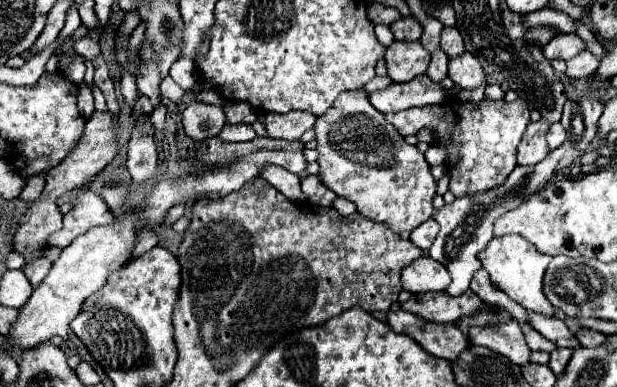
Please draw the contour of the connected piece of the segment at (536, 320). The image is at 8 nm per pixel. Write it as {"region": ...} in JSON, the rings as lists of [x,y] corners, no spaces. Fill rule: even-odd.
{"region":[[[527,312],[527,322],[531,324],[533,330],[543,334],[547,340],[551,340],[559,348],[577,348],[579,340],[575,340],[573,332],[563,324],[563,320],[555,316],[543,316],[539,312]]]}

